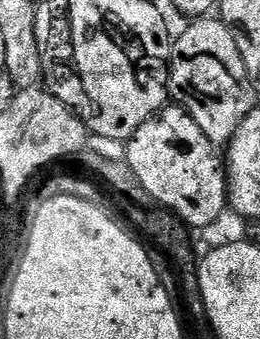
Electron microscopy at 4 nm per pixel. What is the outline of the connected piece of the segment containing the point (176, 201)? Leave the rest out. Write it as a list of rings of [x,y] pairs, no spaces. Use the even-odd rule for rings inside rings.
[[[167,104],[156,115],[149,117],[125,144],[125,160],[132,167],[136,179],[140,179],[147,198],[154,200],[155,197],[159,206],[175,213],[191,230],[201,231],[206,224],[212,223],[228,209],[228,178],[223,158],[208,135],[204,135],[204,131],[196,127],[196,119],[192,119],[192,115],[188,115],[188,111],[182,106]]]

